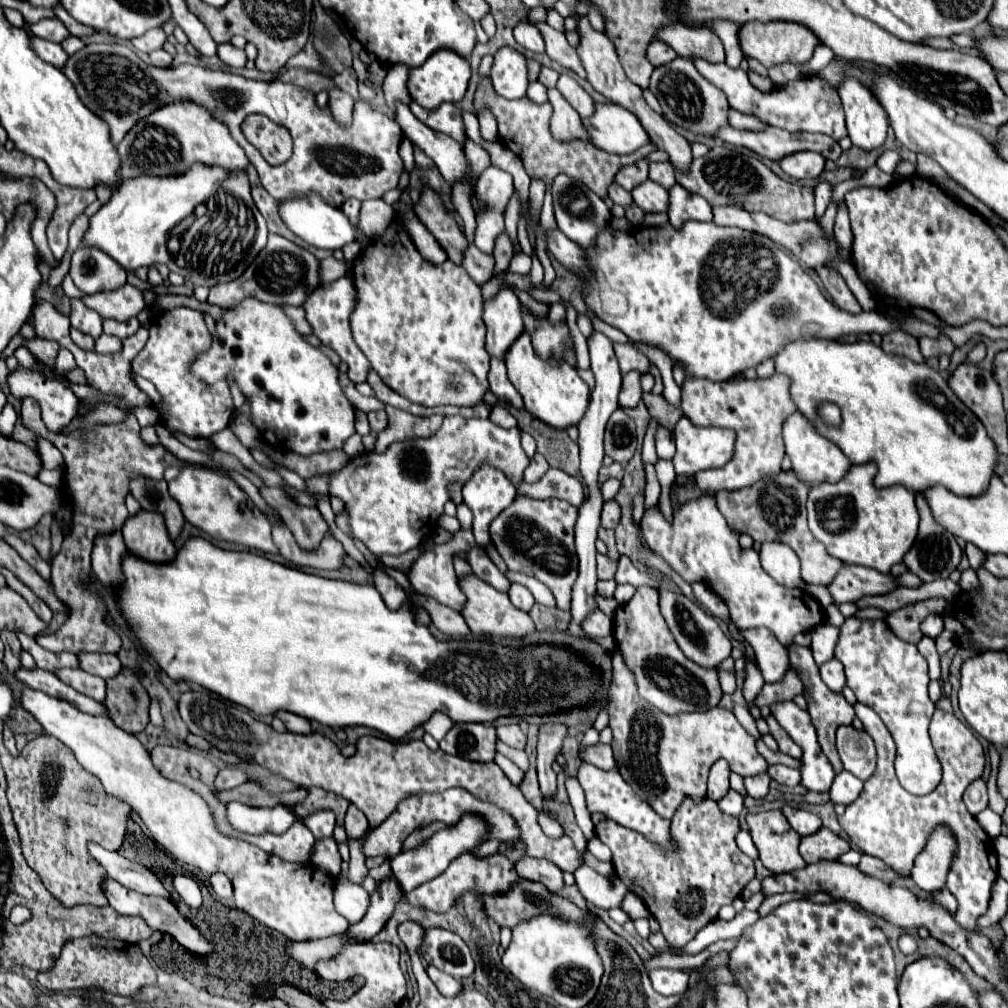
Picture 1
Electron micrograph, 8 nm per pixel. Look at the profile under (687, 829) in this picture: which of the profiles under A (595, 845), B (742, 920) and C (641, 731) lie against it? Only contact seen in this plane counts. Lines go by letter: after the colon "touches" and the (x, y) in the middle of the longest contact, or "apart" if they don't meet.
A: touches (606, 845)
B: touches (696, 935)
C: touches (683, 803)

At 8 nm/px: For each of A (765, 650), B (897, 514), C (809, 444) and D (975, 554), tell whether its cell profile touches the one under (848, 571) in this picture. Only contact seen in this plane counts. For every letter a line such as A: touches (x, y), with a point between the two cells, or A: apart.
A: apart
B: touches (866, 567)
C: apart
D: apart

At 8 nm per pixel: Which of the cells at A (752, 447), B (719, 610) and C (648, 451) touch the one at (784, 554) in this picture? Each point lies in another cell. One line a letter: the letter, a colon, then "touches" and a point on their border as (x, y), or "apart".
A: apart
B: apart
C: apart

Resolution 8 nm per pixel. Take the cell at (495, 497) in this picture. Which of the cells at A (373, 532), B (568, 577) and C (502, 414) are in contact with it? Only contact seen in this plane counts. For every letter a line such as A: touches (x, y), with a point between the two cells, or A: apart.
A: touches (493, 466)
B: touches (505, 508)
C: apart

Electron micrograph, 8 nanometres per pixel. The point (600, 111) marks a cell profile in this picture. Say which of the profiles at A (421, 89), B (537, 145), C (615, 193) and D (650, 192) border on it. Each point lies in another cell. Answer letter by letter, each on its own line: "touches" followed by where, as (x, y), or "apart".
A: apart
B: touches (615, 153)
C: apart
D: apart

